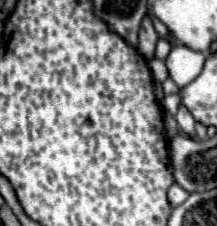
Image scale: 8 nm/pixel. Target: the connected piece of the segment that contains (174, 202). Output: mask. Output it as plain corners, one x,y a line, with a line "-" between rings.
172,185
170,187
170,191
168,191
168,199
170,199
170,205
172,207
178,207
178,205
182,205
182,201
186,201
186,197
188,197
190,193
186,191
186,189
182,189
180,185

